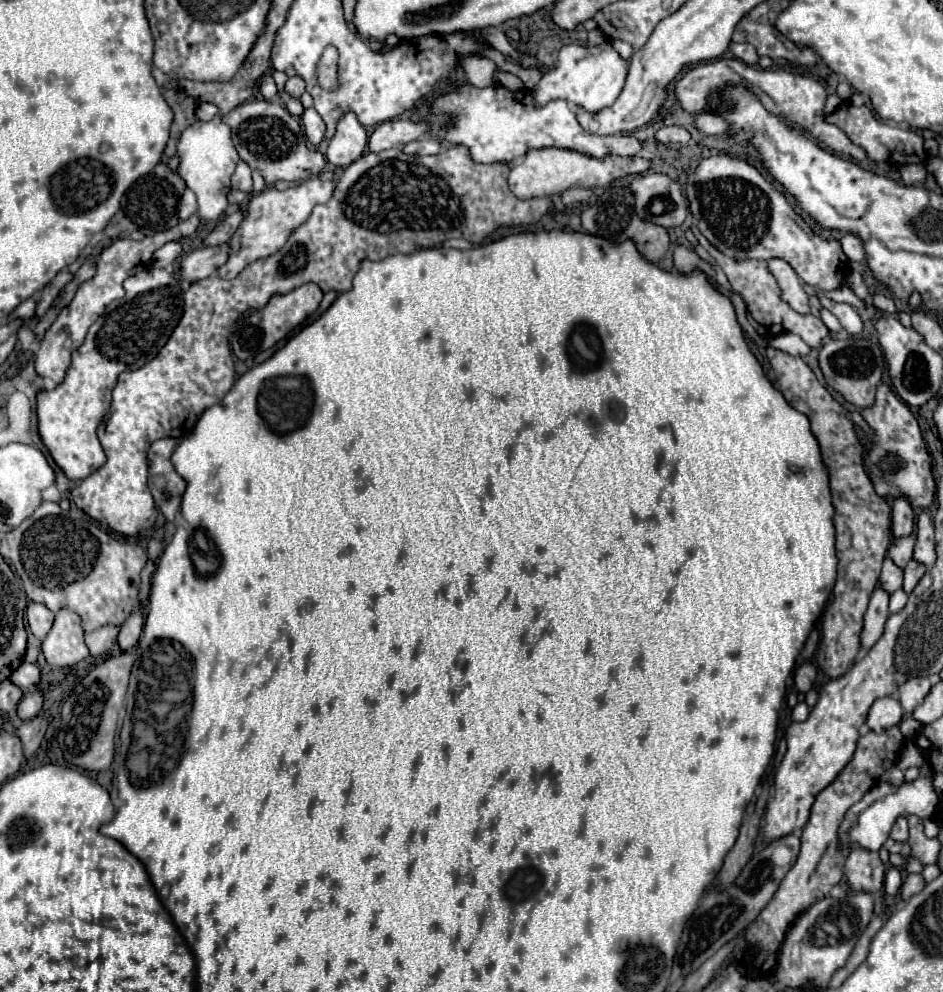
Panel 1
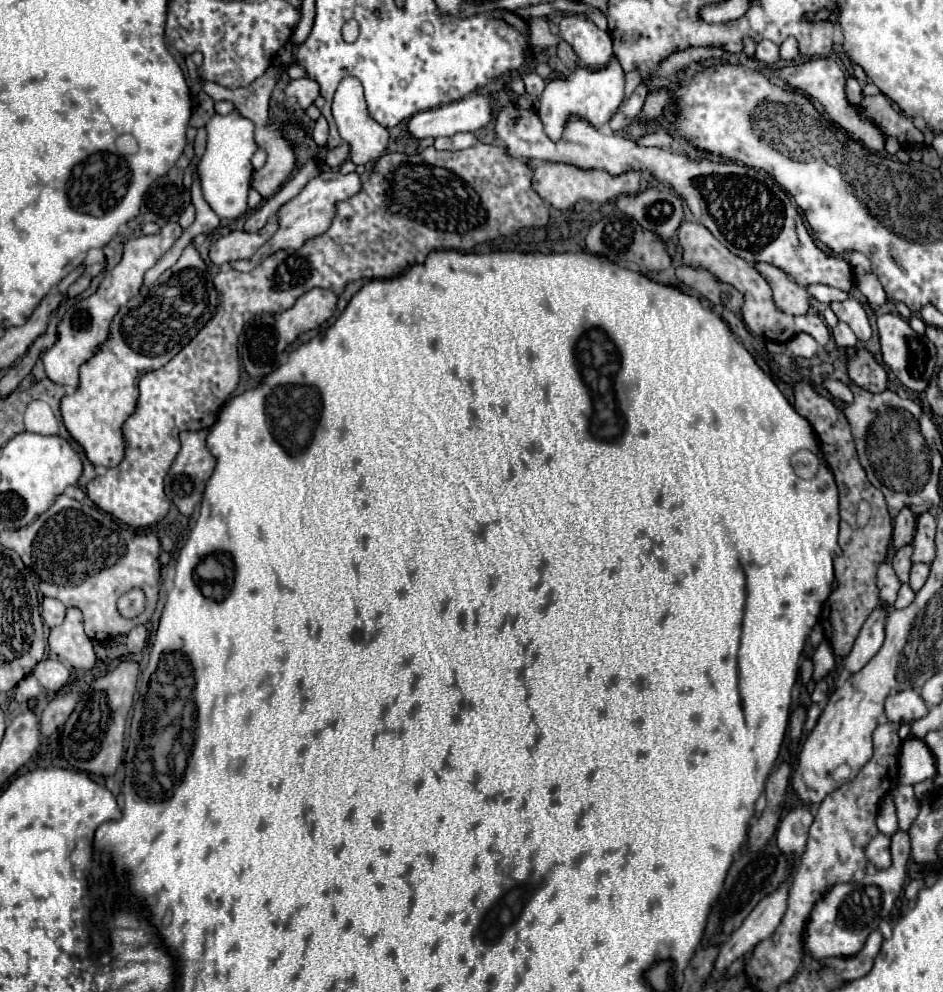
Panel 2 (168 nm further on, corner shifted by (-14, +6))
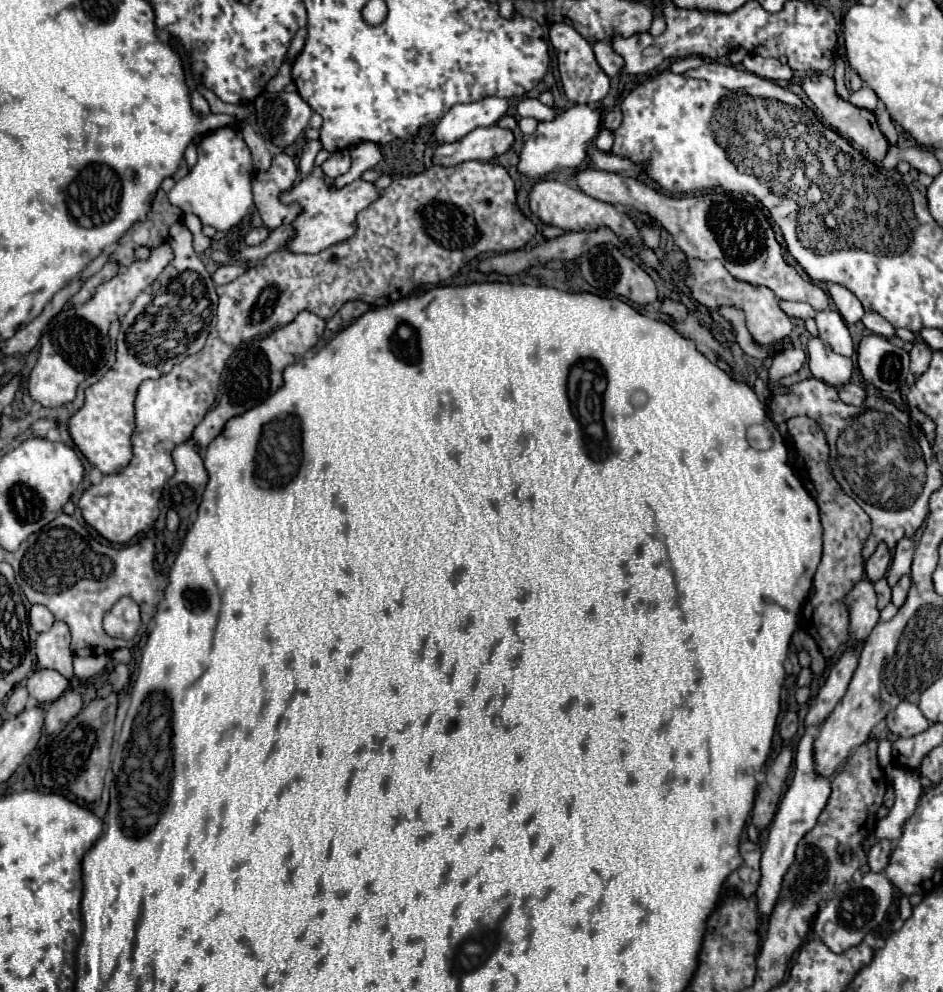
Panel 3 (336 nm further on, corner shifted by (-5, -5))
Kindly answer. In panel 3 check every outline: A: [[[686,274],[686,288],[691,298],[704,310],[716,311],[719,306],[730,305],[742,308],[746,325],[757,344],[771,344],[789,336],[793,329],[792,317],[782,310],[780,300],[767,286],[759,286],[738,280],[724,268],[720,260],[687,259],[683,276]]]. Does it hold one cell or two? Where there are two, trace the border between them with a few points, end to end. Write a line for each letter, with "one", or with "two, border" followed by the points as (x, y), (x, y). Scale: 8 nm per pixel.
A: one

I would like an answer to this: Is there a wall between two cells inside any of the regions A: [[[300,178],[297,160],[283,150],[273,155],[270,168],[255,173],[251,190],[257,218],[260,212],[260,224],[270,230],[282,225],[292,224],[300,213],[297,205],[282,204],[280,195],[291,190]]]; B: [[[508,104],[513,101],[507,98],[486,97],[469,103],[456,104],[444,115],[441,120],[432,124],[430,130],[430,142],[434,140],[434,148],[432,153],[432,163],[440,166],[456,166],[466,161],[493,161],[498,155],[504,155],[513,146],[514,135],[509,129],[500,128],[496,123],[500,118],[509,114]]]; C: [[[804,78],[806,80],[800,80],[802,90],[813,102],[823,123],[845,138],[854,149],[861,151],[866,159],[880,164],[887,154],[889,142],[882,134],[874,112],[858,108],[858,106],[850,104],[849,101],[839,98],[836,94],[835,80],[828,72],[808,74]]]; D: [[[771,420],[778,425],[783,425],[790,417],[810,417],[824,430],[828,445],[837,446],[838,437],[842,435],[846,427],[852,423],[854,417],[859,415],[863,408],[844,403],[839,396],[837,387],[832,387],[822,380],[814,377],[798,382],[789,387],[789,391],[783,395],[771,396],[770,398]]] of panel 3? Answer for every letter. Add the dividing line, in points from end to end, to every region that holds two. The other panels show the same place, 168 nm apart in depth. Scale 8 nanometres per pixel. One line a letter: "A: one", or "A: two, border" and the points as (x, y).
A: one
B: two, border (495, 124), (476, 127), (456, 141), (435, 144)
C: one
D: one

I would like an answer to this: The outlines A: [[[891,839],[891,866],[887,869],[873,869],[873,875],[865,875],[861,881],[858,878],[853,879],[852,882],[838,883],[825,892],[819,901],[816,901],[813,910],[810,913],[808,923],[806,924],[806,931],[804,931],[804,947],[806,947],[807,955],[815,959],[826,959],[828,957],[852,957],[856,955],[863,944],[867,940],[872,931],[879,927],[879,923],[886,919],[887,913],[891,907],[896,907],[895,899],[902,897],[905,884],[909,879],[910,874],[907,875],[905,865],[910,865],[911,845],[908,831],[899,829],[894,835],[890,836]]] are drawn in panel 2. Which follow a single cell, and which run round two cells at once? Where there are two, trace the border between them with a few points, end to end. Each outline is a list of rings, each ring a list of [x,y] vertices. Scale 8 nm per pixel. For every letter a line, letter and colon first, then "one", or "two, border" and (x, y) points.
A: one

